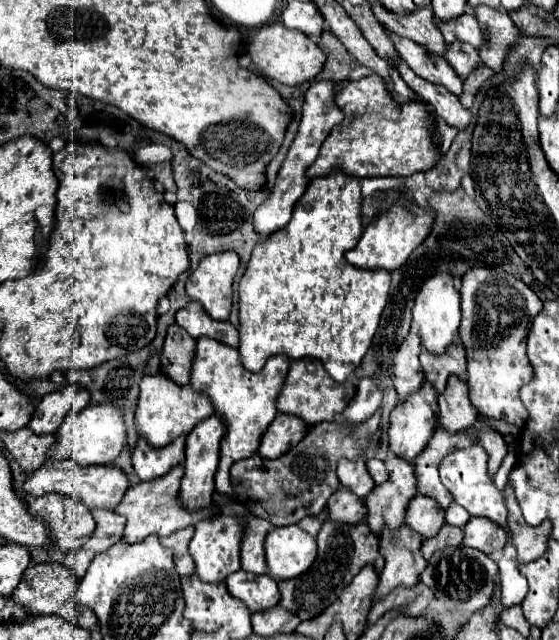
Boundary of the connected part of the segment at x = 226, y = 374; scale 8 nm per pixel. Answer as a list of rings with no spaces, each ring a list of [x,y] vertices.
[[[211,337],[197,339],[197,355],[195,355],[193,373],[191,373],[191,387],[205,393],[213,401],[213,407],[225,417],[227,435],[221,441],[221,461],[215,475],[215,485],[217,485],[217,491],[227,495],[229,499],[235,497],[235,491],[229,481],[229,469],[235,461],[257,453],[265,429],[271,425],[271,421],[277,415],[275,399],[287,377],[289,363],[291,361],[287,355],[275,355],[267,361],[267,365],[259,373],[251,373],[243,369],[237,349],[221,341],[213,341]]]

